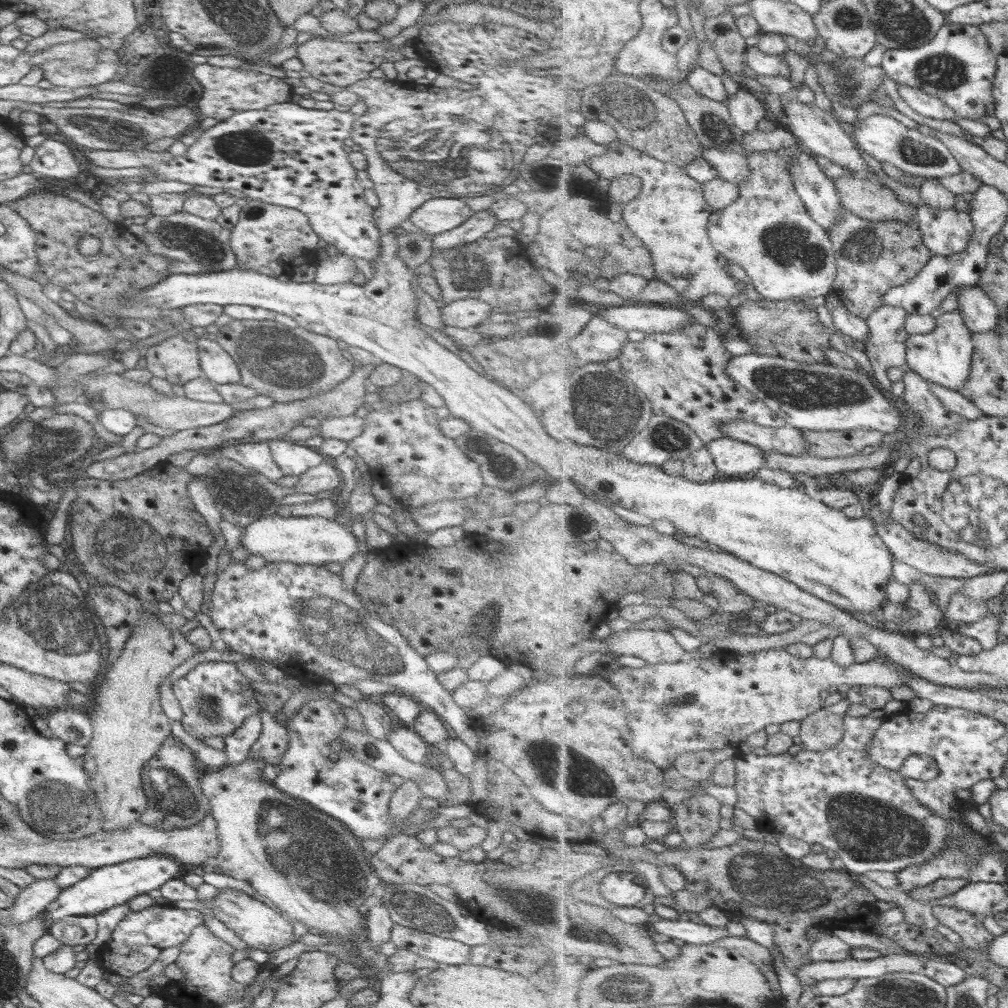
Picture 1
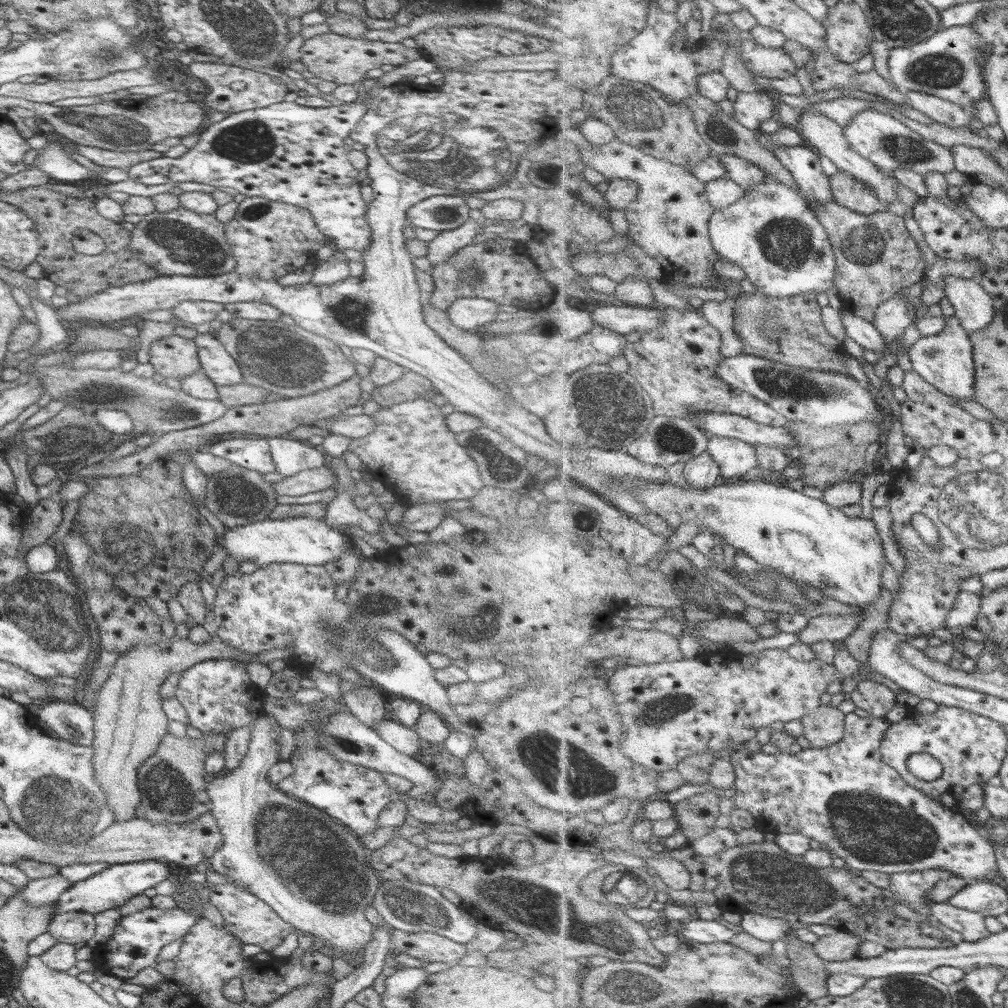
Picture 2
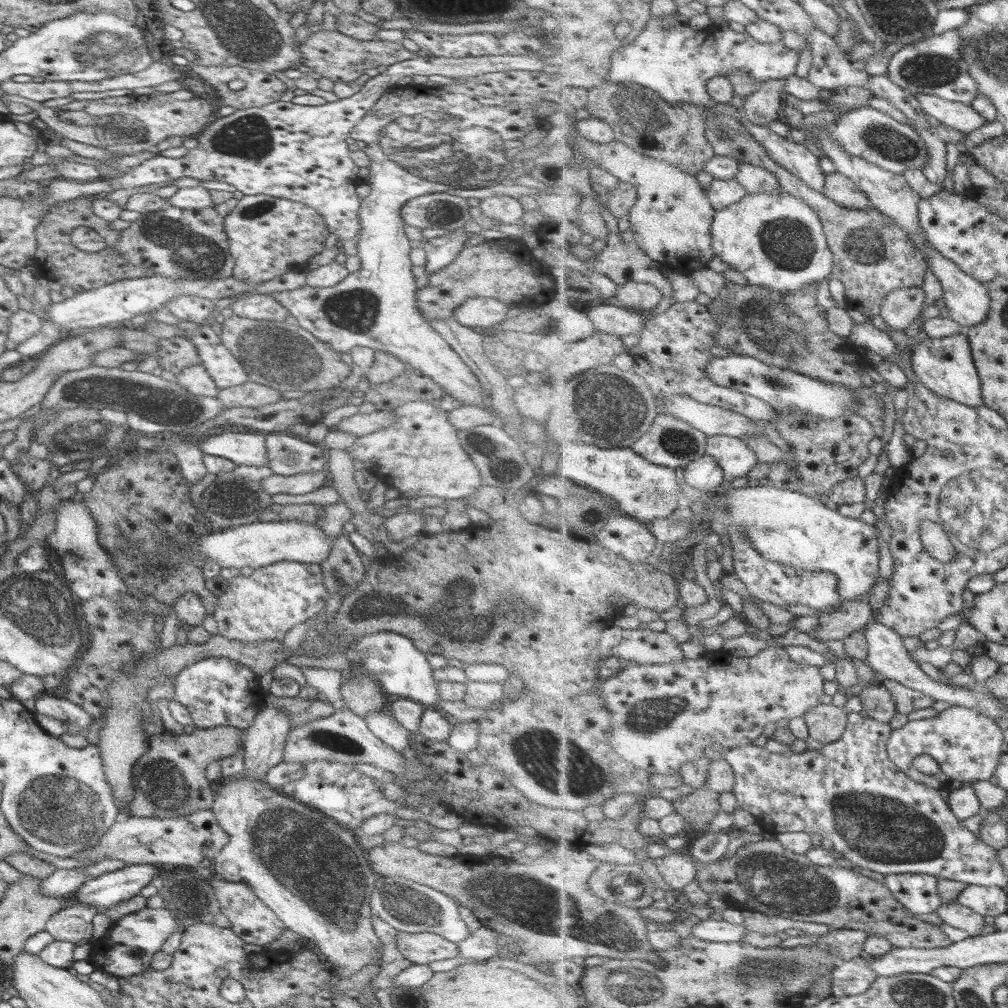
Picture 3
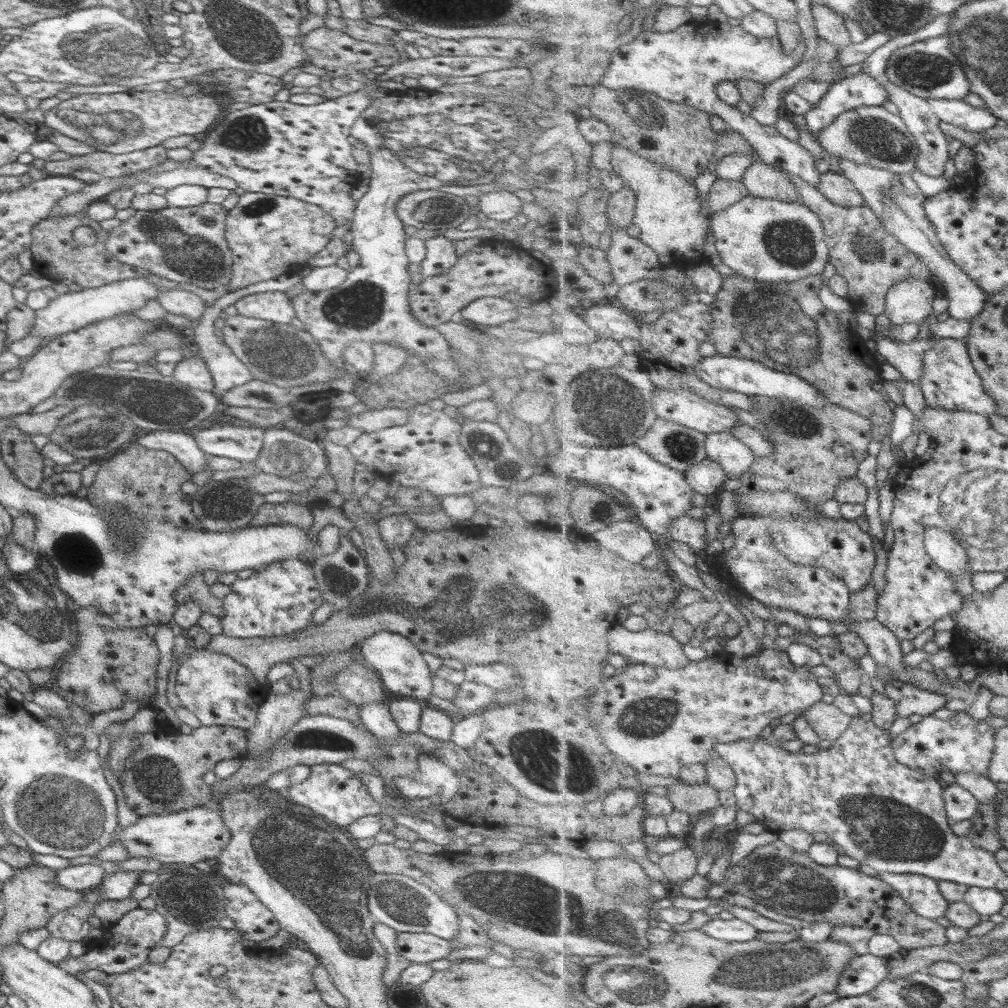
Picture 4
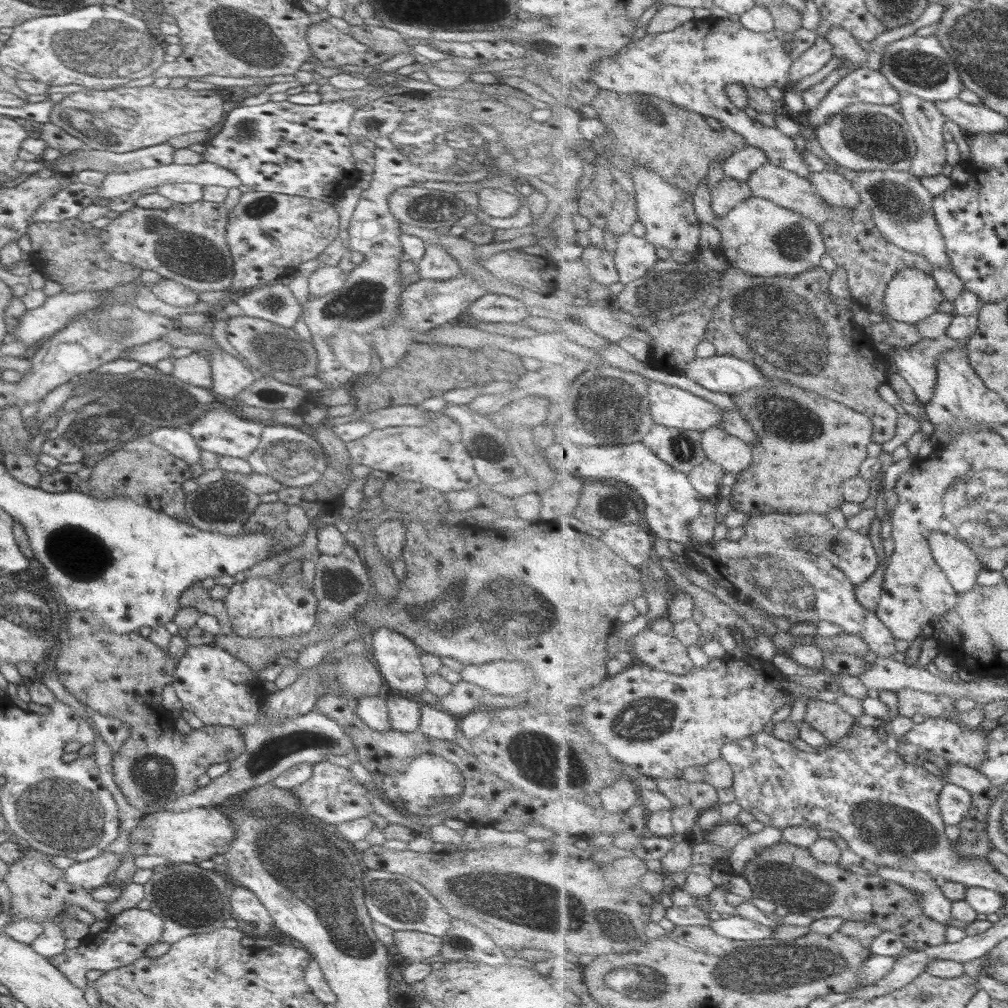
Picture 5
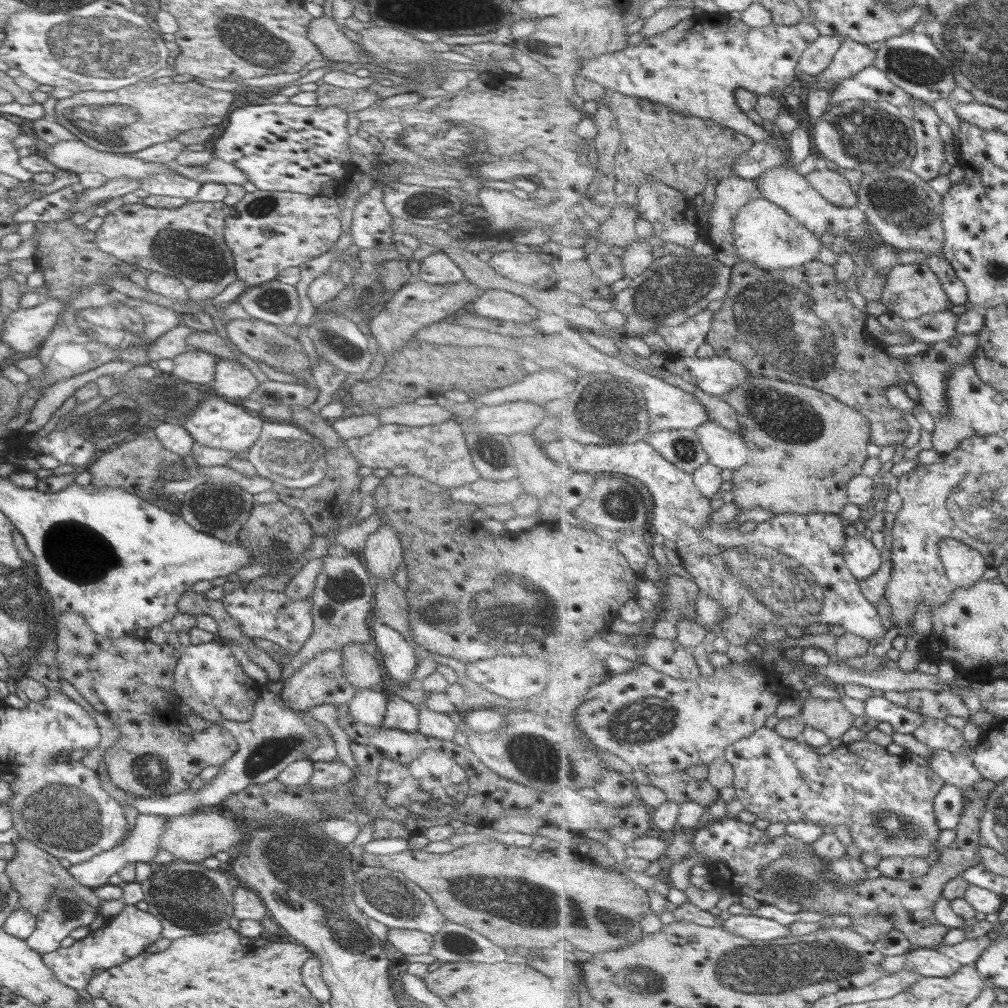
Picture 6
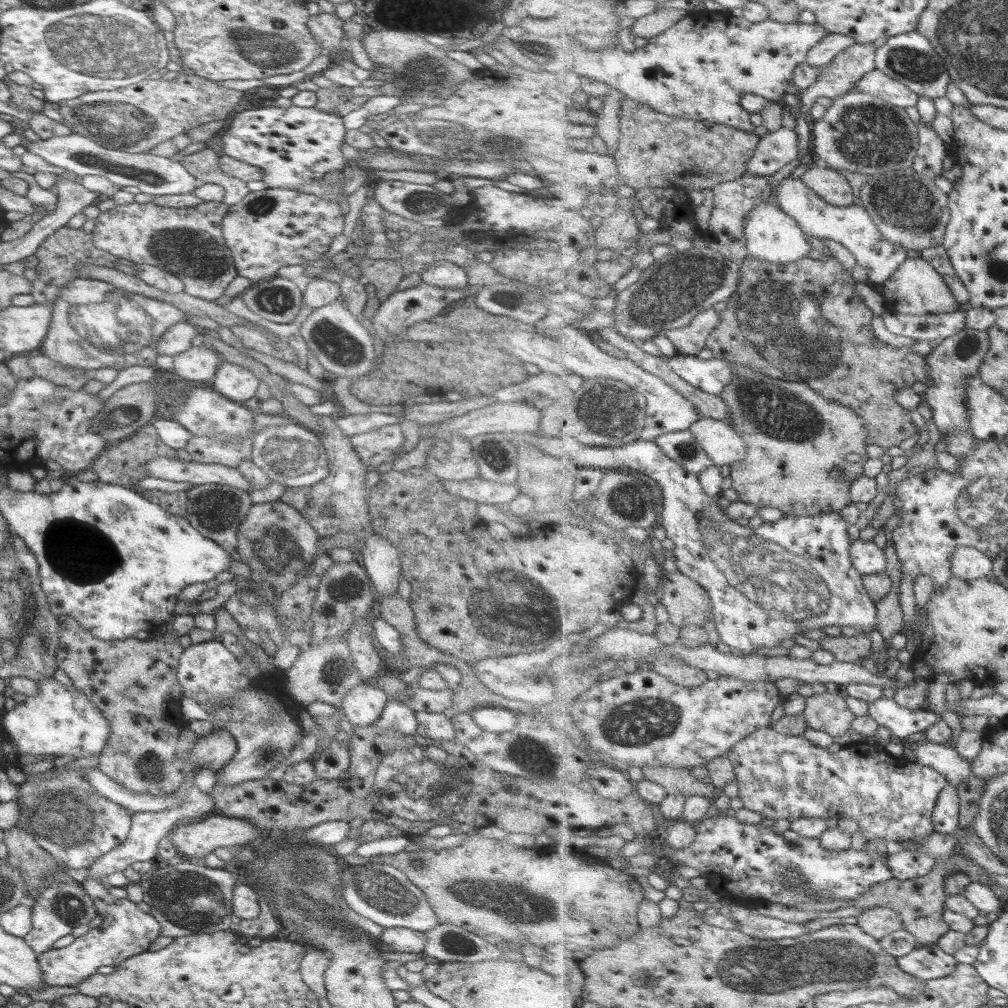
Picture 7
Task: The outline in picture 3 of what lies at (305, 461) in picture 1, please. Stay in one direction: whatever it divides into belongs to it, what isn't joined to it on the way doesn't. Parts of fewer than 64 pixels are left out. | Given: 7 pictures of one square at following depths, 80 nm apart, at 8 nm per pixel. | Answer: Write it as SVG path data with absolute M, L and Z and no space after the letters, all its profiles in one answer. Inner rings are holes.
M288 432L267 433L264 438L266 467L273 475L291 476L325 469L326 449Z

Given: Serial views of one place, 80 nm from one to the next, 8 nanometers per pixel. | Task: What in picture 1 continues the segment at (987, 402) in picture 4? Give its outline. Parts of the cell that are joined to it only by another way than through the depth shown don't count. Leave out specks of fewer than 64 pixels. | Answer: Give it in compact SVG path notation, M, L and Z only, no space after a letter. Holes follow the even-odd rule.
M959 308L950 313L943 313L937 319L933 332L909 336L906 341L908 369L945 388L962 390L967 379L970 378L976 350L972 334L973 331L964 323L964 317Z

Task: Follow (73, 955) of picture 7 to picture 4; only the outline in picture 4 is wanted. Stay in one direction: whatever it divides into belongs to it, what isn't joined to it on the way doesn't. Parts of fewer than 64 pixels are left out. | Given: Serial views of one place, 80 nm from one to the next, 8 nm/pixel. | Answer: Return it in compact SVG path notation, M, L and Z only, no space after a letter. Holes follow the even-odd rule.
M139 907L125 911L125 914L122 914L117 922L102 928L102 935L99 938L90 940L86 944L87 951L80 956L70 957L67 955L64 959L58 960L57 968L75 978L77 978L77 974L83 976L87 970L99 970L108 975L134 969L147 960L148 952L158 944L165 929L165 921L162 919L161 912Z

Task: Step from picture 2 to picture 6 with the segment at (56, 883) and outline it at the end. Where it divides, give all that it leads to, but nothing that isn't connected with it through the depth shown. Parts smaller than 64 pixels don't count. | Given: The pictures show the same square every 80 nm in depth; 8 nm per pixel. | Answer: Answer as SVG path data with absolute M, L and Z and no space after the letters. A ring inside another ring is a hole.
M148 814L136 815L135 824L133 824L133 830L131 830L131 832L128 832L126 837L121 840L118 845L115 845L112 849L104 850L103 852L92 856L91 858L89 858L89 860L86 860L85 862L79 862L71 865L67 869L67 872L79 884L81 884L81 886L93 888L96 886L103 886L104 884L107 884L107 878L109 878L111 874L115 874L118 870L121 870L121 868L125 867L126 864L131 864L131 862L149 863L152 858L154 858L155 854L157 854L159 837L163 834L163 831L165 831L165 827L167 827L167 824L165 824L165 818L171 817L162 817Z

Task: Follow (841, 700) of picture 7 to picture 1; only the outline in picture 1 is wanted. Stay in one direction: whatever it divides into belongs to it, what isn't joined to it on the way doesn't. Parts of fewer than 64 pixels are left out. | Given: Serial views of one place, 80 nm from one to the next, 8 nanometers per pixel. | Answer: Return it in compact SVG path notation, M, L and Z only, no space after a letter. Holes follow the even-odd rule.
M822 706L802 721L799 738L803 748L819 752L839 745L845 731L843 715L835 714Z

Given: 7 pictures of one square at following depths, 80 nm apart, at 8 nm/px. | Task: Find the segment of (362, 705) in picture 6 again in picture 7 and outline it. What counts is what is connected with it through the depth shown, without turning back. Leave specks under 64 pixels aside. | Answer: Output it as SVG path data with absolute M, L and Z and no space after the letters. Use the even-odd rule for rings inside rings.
M360 682L341 698L340 706L345 718L353 726L364 727L372 724L388 701L388 697L372 682Z

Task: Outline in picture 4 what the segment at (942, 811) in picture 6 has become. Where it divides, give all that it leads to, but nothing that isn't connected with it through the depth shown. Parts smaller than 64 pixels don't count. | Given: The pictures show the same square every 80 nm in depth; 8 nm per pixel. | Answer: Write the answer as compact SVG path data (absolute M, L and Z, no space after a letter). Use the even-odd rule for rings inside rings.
M956 782L945 785L944 801L947 816L954 823L969 821L978 812L979 800L976 795Z

